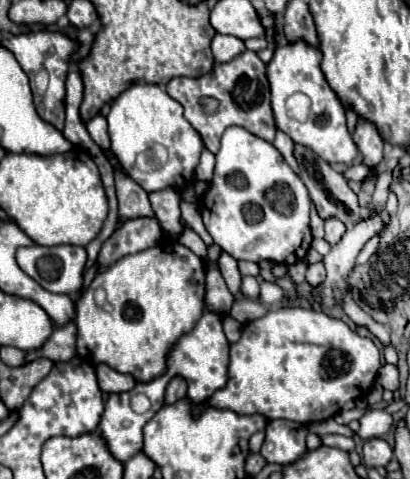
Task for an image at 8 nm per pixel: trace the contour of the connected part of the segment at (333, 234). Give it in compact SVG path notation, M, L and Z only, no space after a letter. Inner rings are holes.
M327 219L325 221L325 241L329 245L339 243L339 239L345 235L345 225L337 223L337 219Z

